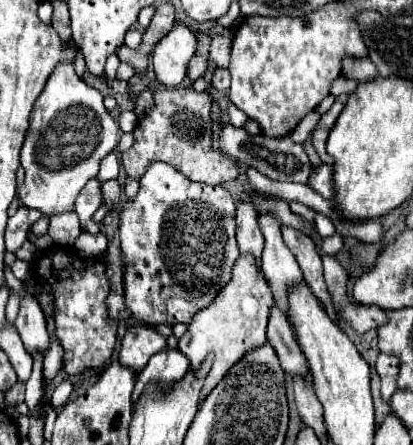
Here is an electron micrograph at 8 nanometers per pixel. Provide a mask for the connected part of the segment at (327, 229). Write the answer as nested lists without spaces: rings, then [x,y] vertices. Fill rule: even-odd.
[[[315,212],[315,225],[318,233],[323,238],[333,235],[336,232],[331,220],[319,212]]]

